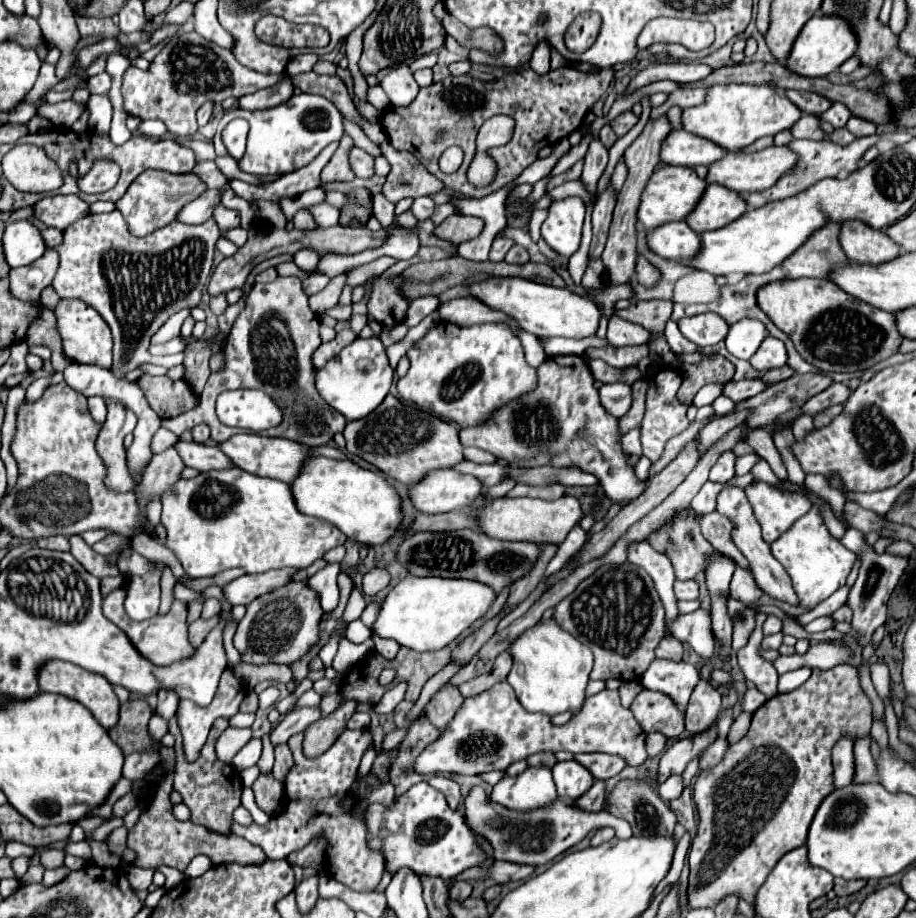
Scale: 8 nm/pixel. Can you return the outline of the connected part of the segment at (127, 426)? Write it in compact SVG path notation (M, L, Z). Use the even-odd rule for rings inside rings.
M106 399L106 409L108 409L106 423L96 441L98 453L108 465L106 485L116 491L130 491L134 489L134 483L126 467L124 437L134 431L136 415L116 399Z

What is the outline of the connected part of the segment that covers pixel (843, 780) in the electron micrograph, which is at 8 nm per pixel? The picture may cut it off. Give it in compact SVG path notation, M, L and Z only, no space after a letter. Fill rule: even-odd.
M844 735L832 749L832 763L834 763L834 785L846 787L854 777L854 753L852 753L852 739Z

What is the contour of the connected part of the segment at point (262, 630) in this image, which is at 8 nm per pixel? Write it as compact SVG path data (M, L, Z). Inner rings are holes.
M308 581L286 583L250 603L246 607L244 619L238 623L234 635L234 647L240 651L244 663L282 663L292 665L302 659L312 645L320 641L320 621L322 621L320 595L308 587Z

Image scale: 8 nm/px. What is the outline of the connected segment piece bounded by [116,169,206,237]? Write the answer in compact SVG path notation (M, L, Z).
M150 169L134 179L134 183L128 187L124 197L116 201L116 207L124 215L124 219L128 221L132 235L144 237L144 235L156 231L158 227L164 227L164 225L176 221L178 211L186 203L194 201L204 191L206 191L206 185L192 173L190 175L172 175L168 171Z

